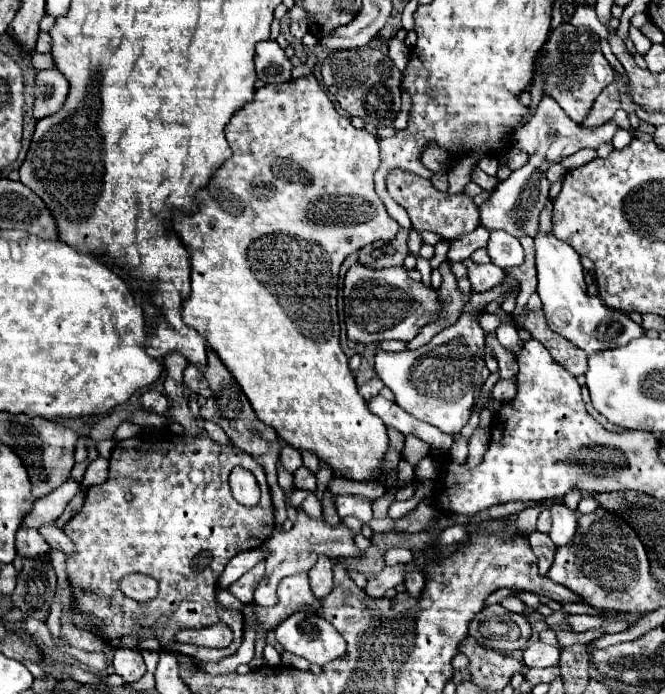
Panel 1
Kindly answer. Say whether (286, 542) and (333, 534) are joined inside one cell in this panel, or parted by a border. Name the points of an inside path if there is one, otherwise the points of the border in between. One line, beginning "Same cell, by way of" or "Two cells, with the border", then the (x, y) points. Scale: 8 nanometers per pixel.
Same cell, by way of (312, 527)

